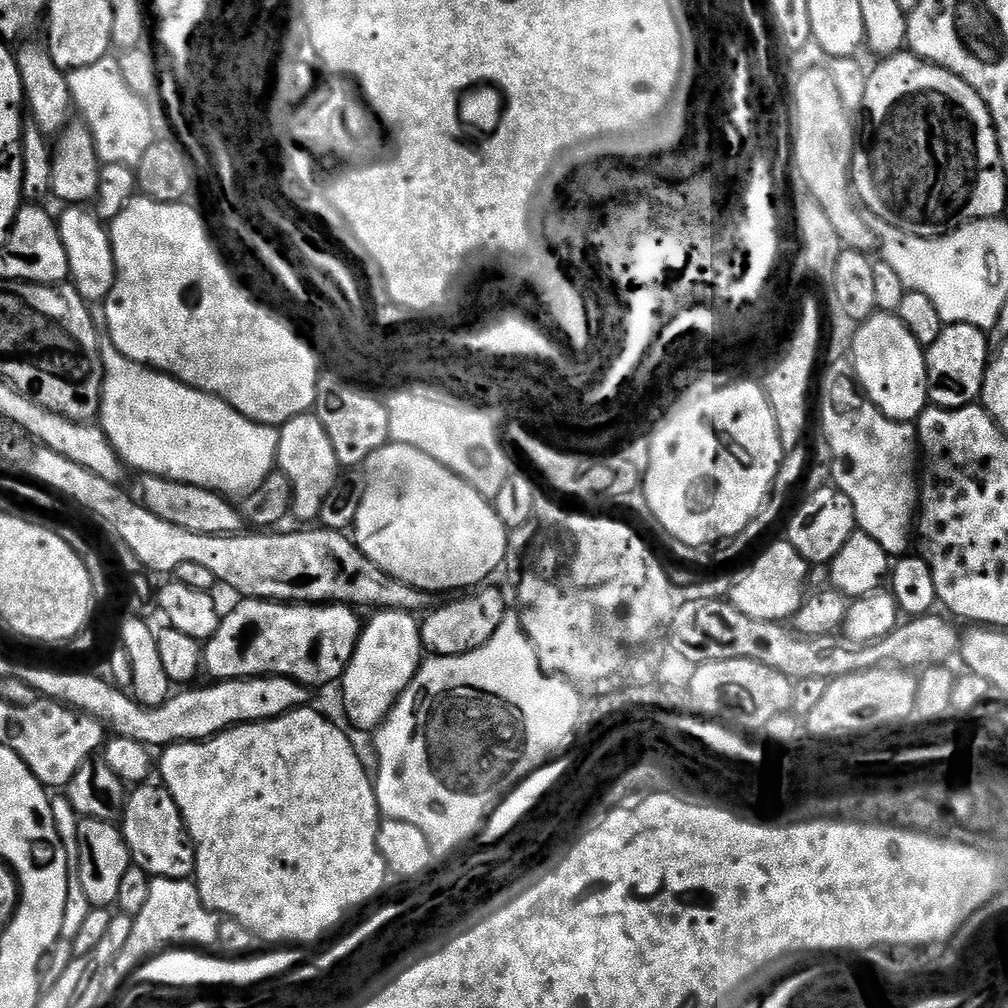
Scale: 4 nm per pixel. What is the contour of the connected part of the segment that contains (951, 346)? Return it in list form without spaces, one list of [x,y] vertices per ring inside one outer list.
[[[949,324],[938,334],[938,342],[926,349],[928,398],[937,408],[965,408],[977,403],[984,391],[984,376],[988,373],[990,355],[985,329],[969,324]]]

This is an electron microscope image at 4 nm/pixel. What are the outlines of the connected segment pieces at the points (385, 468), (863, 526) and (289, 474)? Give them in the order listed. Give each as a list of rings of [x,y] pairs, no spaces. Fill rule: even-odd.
[[[389,442],[370,454],[362,471],[365,497],[354,523],[354,539],[362,554],[366,554],[374,566],[386,570],[386,574],[433,594],[452,592],[455,588],[472,590],[483,585],[487,581],[484,579],[507,558],[510,530],[502,518],[498,518],[493,501],[478,494],[474,486],[430,458],[430,454],[414,446]]]
[[[851,359],[836,360],[832,364],[832,368],[828,368],[824,372],[827,380],[822,394],[822,430],[824,432],[824,440],[827,444],[826,450],[832,456],[830,465],[830,480],[835,487],[842,490],[842,494],[846,494],[846,498],[850,498],[851,504],[855,508],[855,516],[859,531],[869,534],[870,538],[874,538],[876,542],[889,554],[889,557],[899,558],[909,551],[908,539],[914,536],[914,521],[918,516],[918,432],[911,423],[901,422],[899,420],[891,420],[875,403],[864,396],[862,389],[854,375],[854,369]]]
[[[303,412],[279,425],[280,437],[276,451],[276,468],[290,482],[292,487],[292,512],[300,520],[315,521],[320,515],[327,495],[337,488],[342,476],[342,465],[338,462],[338,454],[334,454],[334,445],[330,443],[330,434],[326,434],[326,426],[312,412]]]

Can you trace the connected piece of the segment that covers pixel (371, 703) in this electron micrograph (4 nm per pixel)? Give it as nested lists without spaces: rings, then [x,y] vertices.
[[[380,610],[363,625],[360,641],[346,666],[344,684],[344,712],[360,732],[375,733],[387,720],[392,708],[414,682],[425,659],[424,643],[420,637],[420,620],[413,613],[402,610]]]

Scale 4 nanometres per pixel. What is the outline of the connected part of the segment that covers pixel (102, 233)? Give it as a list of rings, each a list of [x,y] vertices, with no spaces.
[[[68,206],[58,216],[62,246],[66,246],[68,274],[72,287],[78,290],[82,299],[96,306],[107,300],[116,281],[116,259],[112,253],[112,238],[109,229],[84,206]]]

